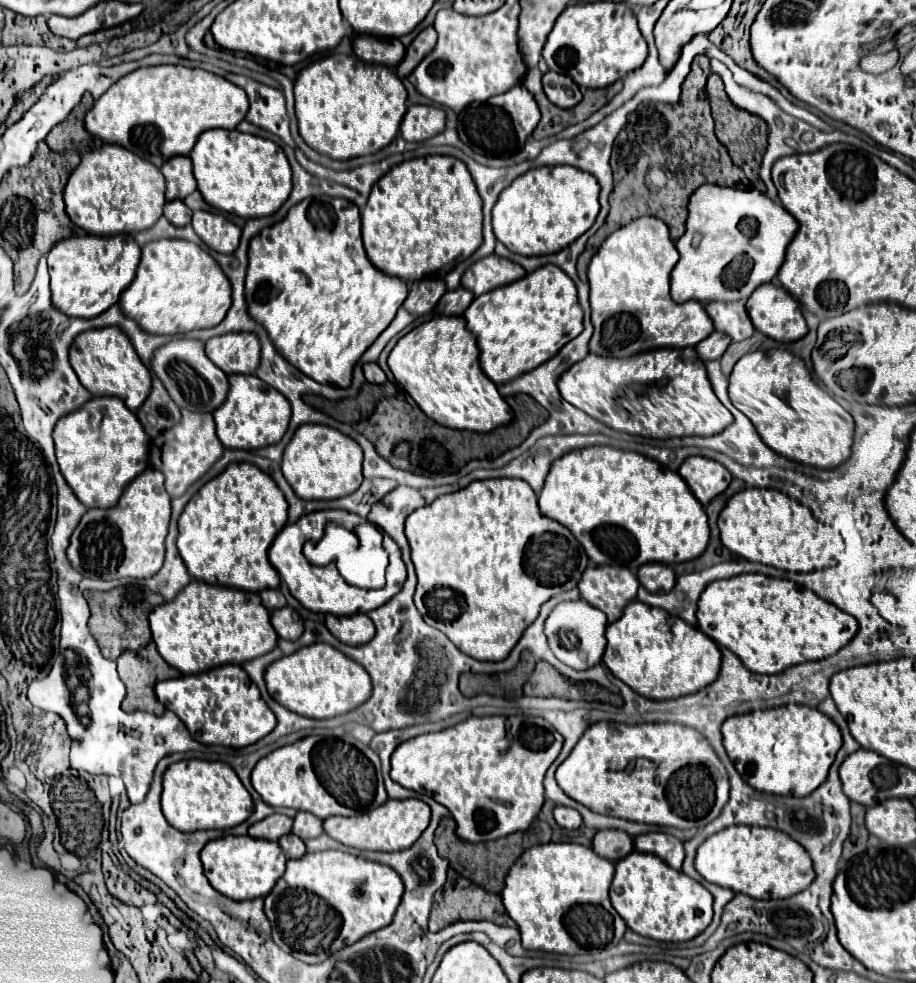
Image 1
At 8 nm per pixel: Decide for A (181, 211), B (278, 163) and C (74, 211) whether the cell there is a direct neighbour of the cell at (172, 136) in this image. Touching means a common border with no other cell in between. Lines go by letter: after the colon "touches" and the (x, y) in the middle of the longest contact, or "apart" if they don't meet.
A: apart
B: touches (207, 130)
C: touches (132, 152)

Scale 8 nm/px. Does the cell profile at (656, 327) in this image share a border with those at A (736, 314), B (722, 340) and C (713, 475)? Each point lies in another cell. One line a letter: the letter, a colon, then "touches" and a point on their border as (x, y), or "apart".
A: touches (708, 316)
B: touches (703, 338)
C: apart

